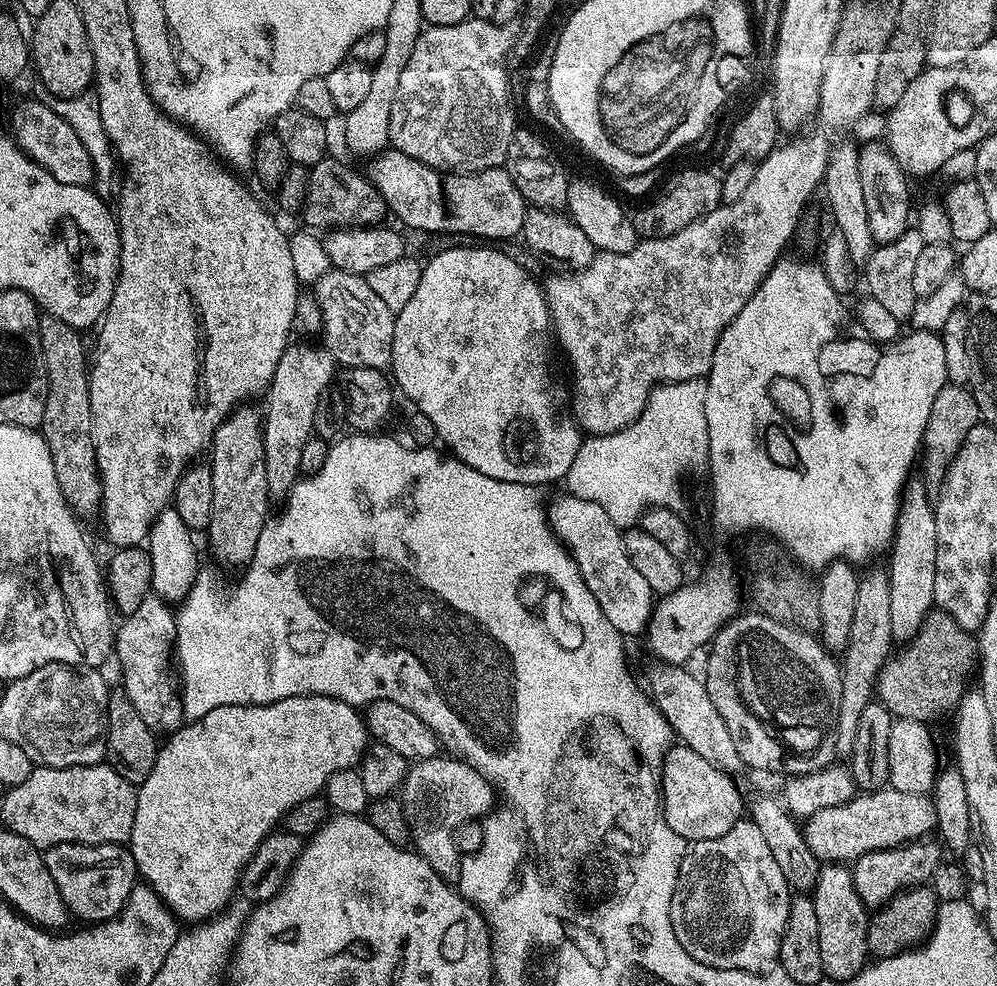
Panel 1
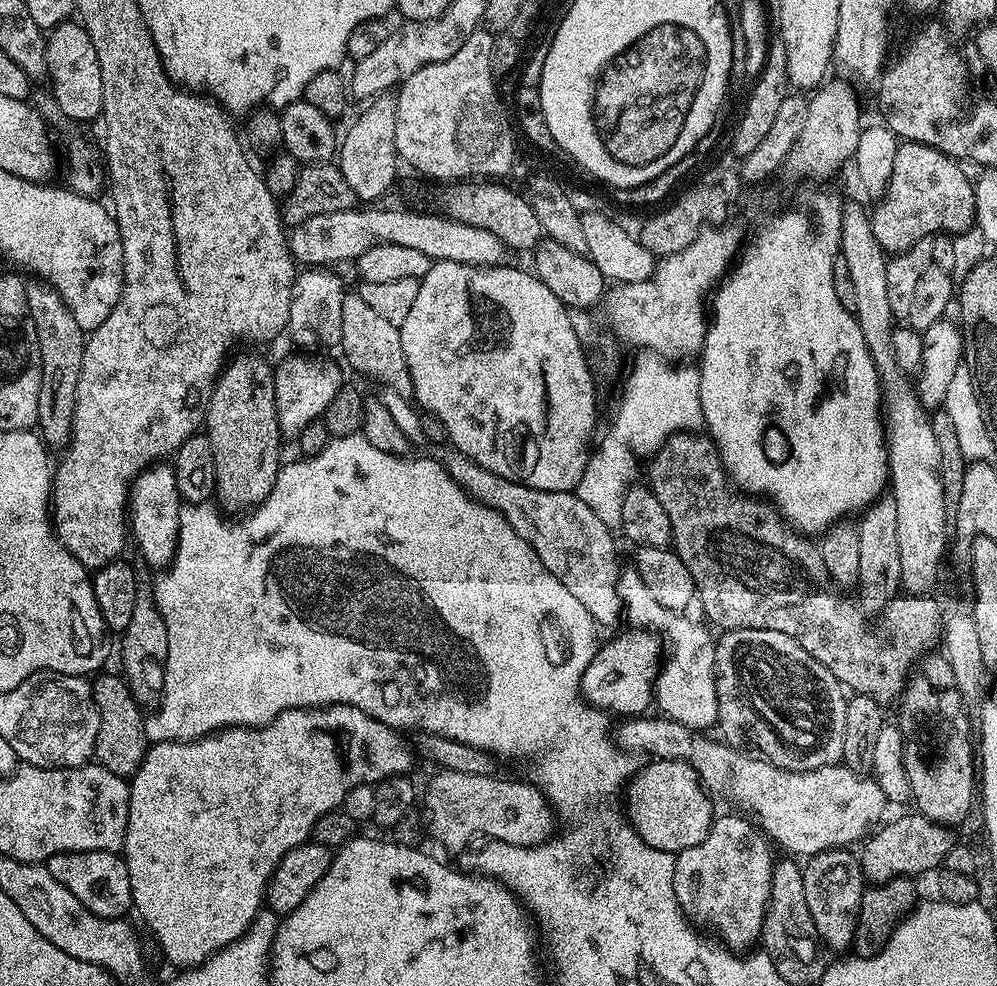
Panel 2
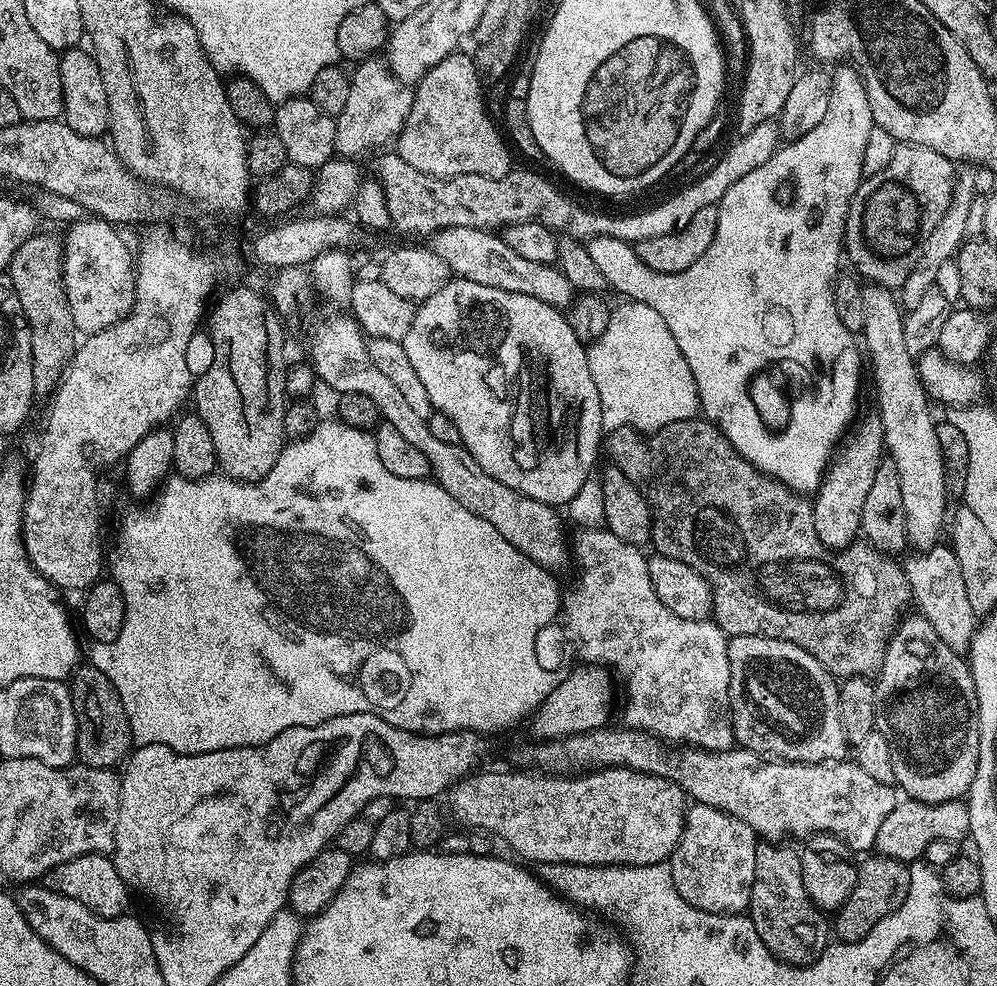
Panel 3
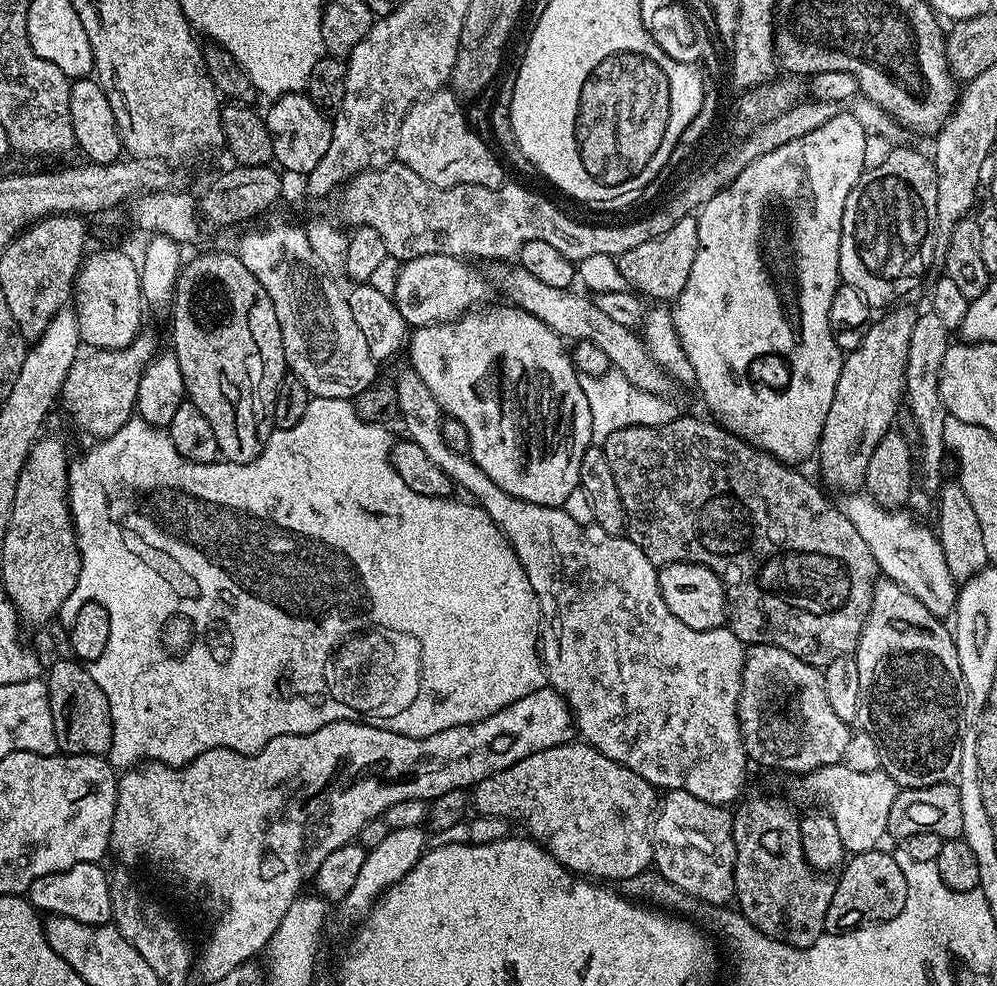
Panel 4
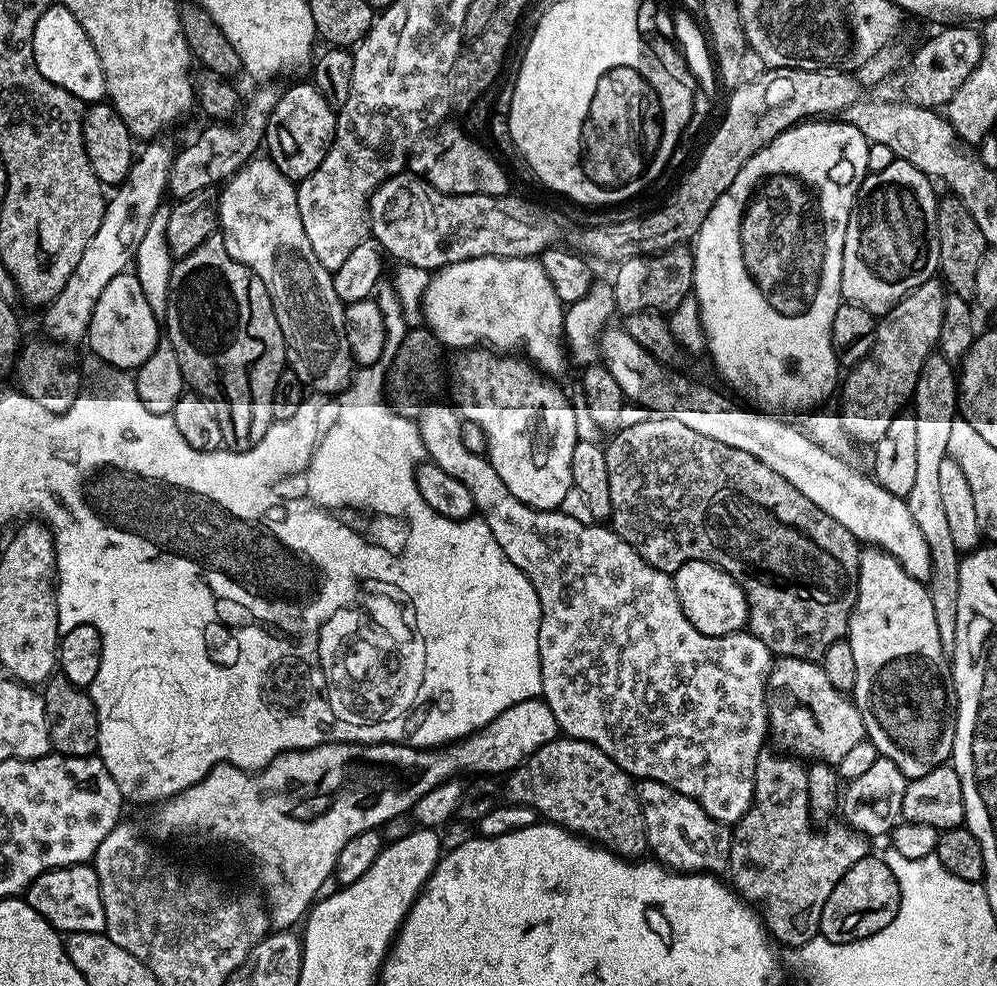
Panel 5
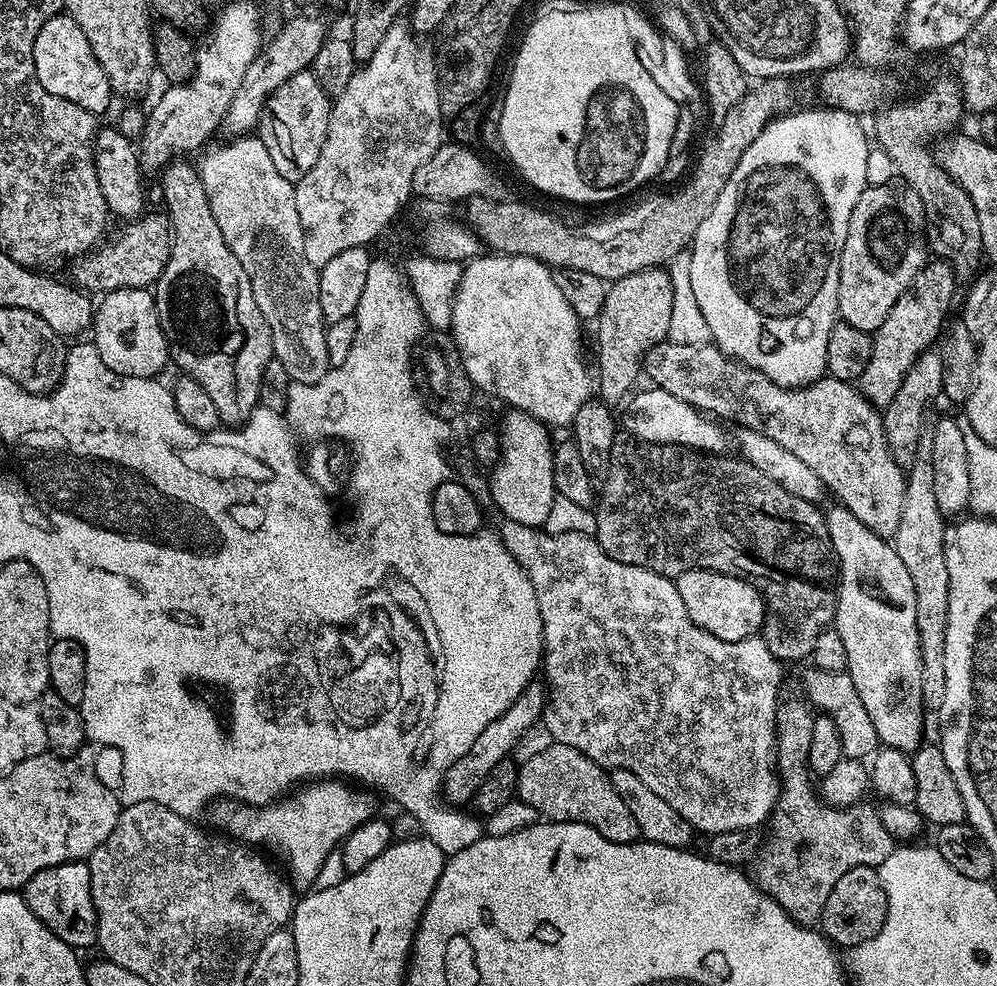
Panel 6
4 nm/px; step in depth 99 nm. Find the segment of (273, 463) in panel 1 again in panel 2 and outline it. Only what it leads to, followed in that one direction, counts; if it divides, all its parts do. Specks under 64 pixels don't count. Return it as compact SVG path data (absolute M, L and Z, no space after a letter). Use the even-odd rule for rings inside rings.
M296 354L300 356L288 356L279 365L275 365L272 381L274 382L274 402L276 403L276 413L278 414L278 426L280 435L284 438L295 438L300 435L300 431L315 420L323 417L326 406L338 394L338 390L345 387L346 380L340 373L340 368L332 360L323 360L320 354Z

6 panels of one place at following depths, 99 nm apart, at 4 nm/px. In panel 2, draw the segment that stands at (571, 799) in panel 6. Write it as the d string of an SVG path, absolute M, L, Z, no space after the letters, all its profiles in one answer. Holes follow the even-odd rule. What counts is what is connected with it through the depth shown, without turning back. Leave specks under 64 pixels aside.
M653 759L645 768L643 765L637 771L634 779L627 785L627 792L627 819L644 843L652 848L679 854L690 846L698 846L698 842L702 842L702 838L706 838L712 828L713 801L687 760ZM457 772L435 773L437 776L428 784L428 789L423 789L422 804L424 800L424 812L428 815L428 828L432 836L448 852L464 852L471 839L479 837L482 832L494 833L495 839L507 844L517 844L519 848L535 848L552 839L552 816L554 809L544 797L543 792L535 783L523 784L520 780L500 780L499 775L483 776L482 774L458 774Z

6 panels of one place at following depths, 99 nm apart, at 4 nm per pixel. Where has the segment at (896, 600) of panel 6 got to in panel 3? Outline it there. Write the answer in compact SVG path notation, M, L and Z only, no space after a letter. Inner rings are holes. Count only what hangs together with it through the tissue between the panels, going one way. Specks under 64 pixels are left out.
M919 614L913 616L905 615L897 624L895 632L888 637L888 649L884 655L884 661L880 671L874 677L876 686L876 729L882 733L891 748L891 766L893 767L896 783L895 785L904 790L903 795L909 799L926 802L927 804L941 804L942 802L963 799L973 785L974 774L977 773L978 746L980 745L980 731L978 730L978 698L976 697L976 687L972 677L972 669L968 666L968 661L961 653L955 652L942 638L938 638L938 630L926 622L926 618Z

